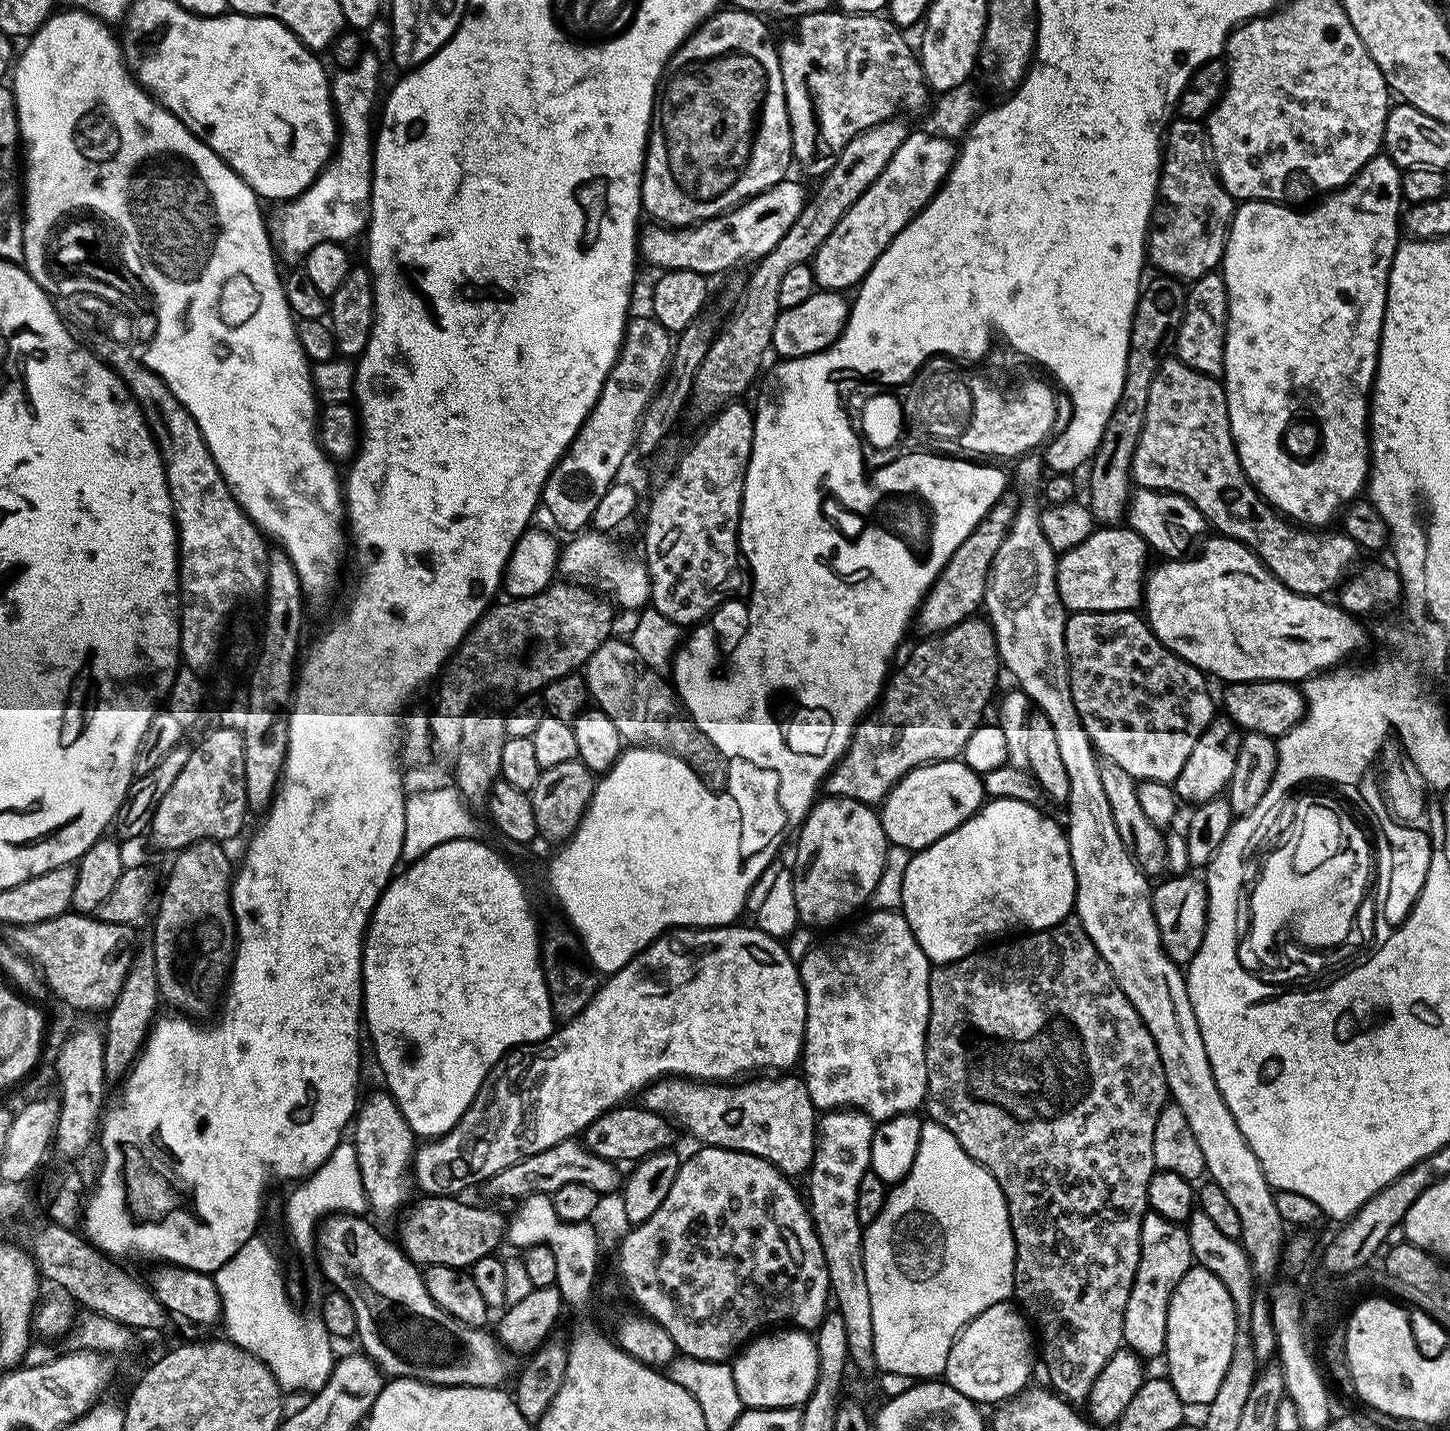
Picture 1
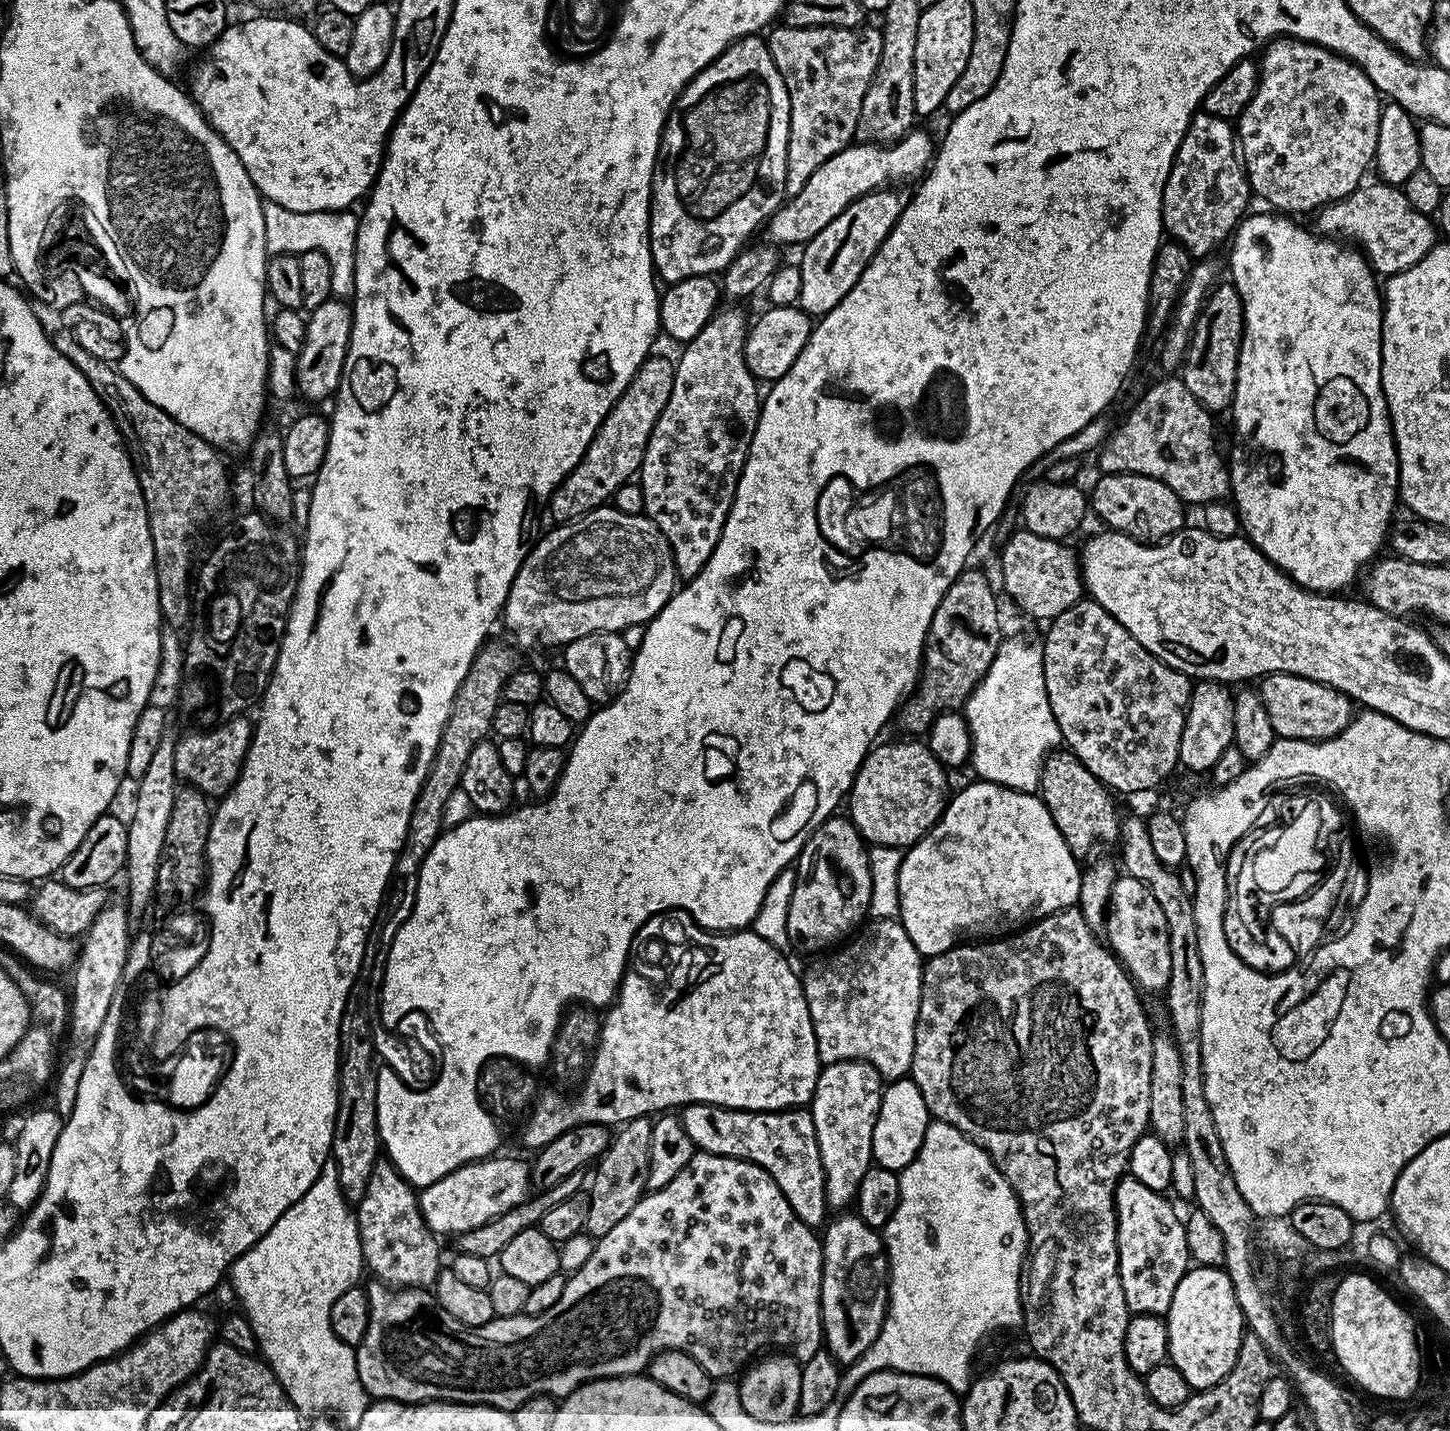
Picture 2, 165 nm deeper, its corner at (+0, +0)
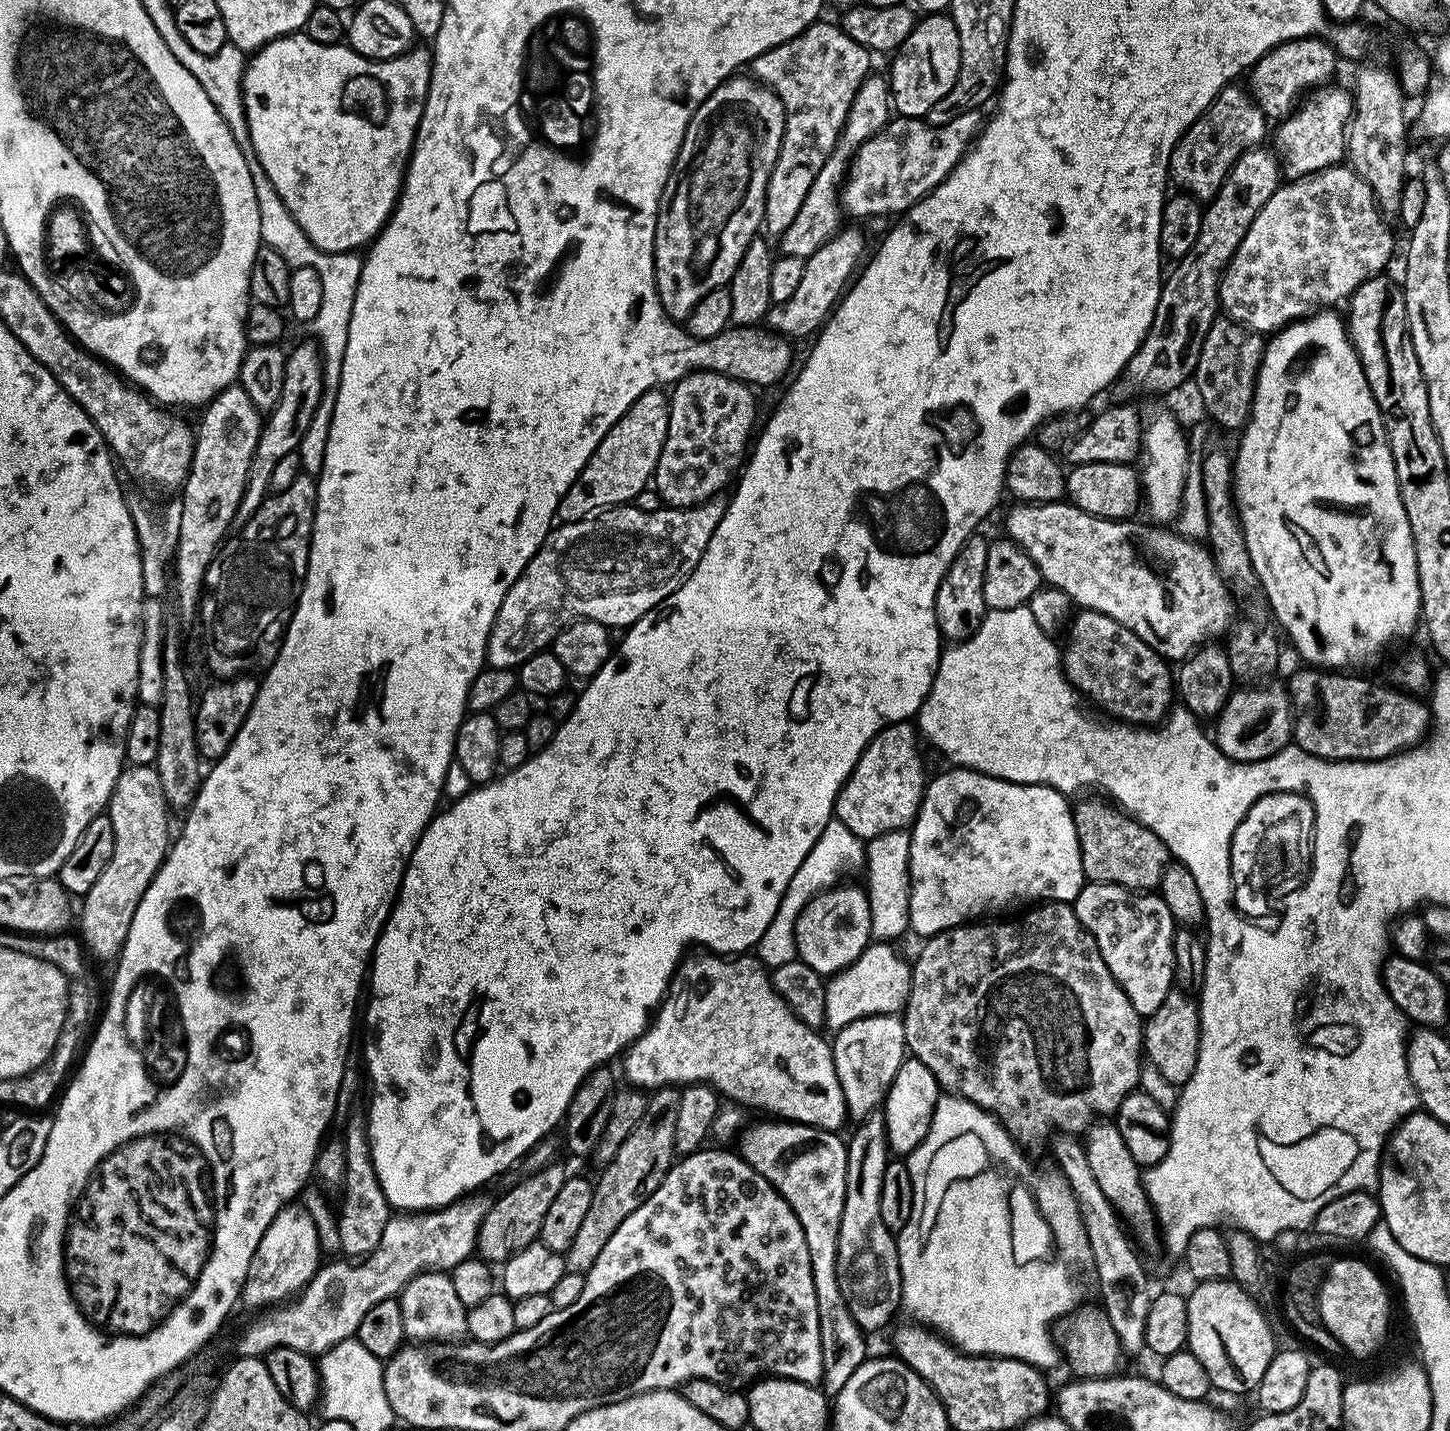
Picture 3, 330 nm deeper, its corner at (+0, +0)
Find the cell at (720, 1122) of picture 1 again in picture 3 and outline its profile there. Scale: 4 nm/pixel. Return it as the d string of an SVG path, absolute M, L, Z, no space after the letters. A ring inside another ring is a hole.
M772 1122L776 1124L756 1124L745 1127L739 1133L739 1155L762 1178L766 1178L775 1186L780 1197L794 1210L798 1222L802 1226L802 1234L806 1238L806 1246L810 1254L810 1270L814 1278L814 1294L818 1298L818 1330L822 1342L822 1391L829 1398L836 1397L850 1382L850 1374L862 1366L869 1355L864 1345L866 1333L860 1328L850 1314L846 1302L842 1298L842 1290L838 1290L836 1277L836 1259L838 1258L838 1226L842 1222L842 1202L846 1198L846 1158L848 1146L843 1139L839 1140L836 1132L826 1132L819 1126L810 1124L793 1124L791 1122Z

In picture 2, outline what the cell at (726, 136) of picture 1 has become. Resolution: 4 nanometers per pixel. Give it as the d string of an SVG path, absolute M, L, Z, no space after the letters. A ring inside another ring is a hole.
M763 35L743 36L735 40L714 62L710 62L702 71L684 85L677 98L674 111L664 126L664 139L660 145L658 157L658 175L652 185L652 207L648 214L648 245L652 251L652 267L655 275L665 285L682 282L682 278L691 276L712 276L723 273L728 264L740 253L740 249L749 243L748 236L763 229L772 215L777 212L786 199L786 170L788 169L788 135L790 134L790 94L786 82L774 66L774 58L768 49L767 39Z

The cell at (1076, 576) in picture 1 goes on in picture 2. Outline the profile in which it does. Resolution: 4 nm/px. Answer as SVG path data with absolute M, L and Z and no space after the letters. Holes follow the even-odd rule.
M1019 530L1004 544L1004 549L1000 552L1000 580L1004 583L1004 592L1010 599L1016 600L1016 604L1028 616L1033 616L1036 620L1050 622L1058 618L1070 606L1079 604L1085 595L1084 577L1077 553L1071 552L1067 548L1067 543L1059 540L1047 540L1038 534L1027 530Z

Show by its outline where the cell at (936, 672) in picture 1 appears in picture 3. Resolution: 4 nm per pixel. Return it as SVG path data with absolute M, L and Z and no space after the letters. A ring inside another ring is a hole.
M973 534L958 550L954 562L946 570L936 595L936 625L945 641L959 642L970 636L984 620L984 579L986 578L986 554L989 537Z

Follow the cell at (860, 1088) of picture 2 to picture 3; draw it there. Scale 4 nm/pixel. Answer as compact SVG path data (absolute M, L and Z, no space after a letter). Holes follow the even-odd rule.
M899 1015L867 1016L850 1022L850 1026L839 1029L831 1037L834 1070L842 1088L848 1115L853 1121L865 1120L877 1111L888 1094L888 1086L894 1082L894 1074L904 1065L906 1045L904 1042L904 1022Z

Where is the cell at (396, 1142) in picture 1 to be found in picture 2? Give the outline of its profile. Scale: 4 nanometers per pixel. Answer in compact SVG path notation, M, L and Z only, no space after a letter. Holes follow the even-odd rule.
M387 1158L377 1159L374 1170L370 1174L370 1182L366 1186L366 1194L355 1209L358 1230L361 1236L361 1254L364 1255L364 1264L367 1271L372 1271L377 1281L397 1289L423 1288L435 1285L440 1276L440 1244L437 1234L428 1228L420 1212L420 1202L417 1189L413 1188L402 1174Z

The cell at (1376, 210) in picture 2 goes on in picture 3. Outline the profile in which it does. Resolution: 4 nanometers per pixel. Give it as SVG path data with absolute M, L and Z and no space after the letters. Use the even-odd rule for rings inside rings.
M1351 167L1327 168L1321 172L1315 172L1313 176L1305 176L1302 180L1281 183L1279 190L1270 198L1270 202L1266 202L1266 206L1262 206L1262 210L1258 210L1250 230L1246 230L1246 238L1242 238L1238 250L1232 256L1232 261L1220 278L1219 307L1222 309L1223 315L1229 320L1237 320L1251 332L1275 334L1288 324L1295 324L1297 320L1303 320L1321 311L1325 306L1336 306L1332 304L1338 303L1339 300L1347 301L1360 283L1372 276L1381 275L1385 271L1384 267L1392 260L1392 251L1396 248L1396 240L1392 237L1392 232L1384 220L1387 220L1385 213L1381 212L1371 186L1352 171Z

